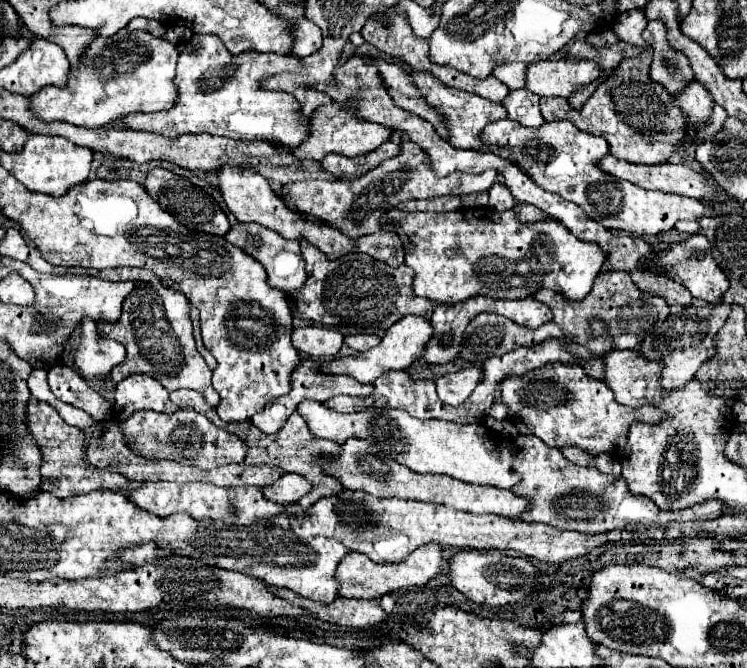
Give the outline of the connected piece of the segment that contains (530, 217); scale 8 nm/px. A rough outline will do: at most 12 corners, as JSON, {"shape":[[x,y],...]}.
{"shape":[[516,205],[522,223],[534,223],[546,213],[534,205]]}

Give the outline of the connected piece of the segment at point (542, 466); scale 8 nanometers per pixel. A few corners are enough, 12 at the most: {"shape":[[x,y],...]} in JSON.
{"shape":[[532,435],[514,441],[530,501],[520,521],[606,533],[706,521],[720,501],[662,511],[622,477],[570,463]]}

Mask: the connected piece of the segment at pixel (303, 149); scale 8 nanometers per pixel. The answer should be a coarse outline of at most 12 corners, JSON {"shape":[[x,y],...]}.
{"shape":[[322,105],[298,159],[322,161],[378,149],[386,127],[358,119],[352,107]]}

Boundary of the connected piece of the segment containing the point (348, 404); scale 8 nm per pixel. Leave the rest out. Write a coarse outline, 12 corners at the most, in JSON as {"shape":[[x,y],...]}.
{"shape":[[332,397],[324,405],[350,413],[352,397]]}

